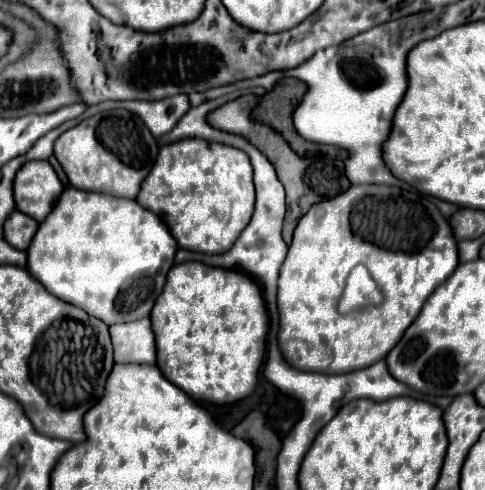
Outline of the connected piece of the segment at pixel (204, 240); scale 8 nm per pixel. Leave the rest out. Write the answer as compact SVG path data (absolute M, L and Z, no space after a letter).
M195 138L165 144L141 184L137 202L167 224L179 248L203 254L227 252L249 224L255 206L249 156L237 148Z

